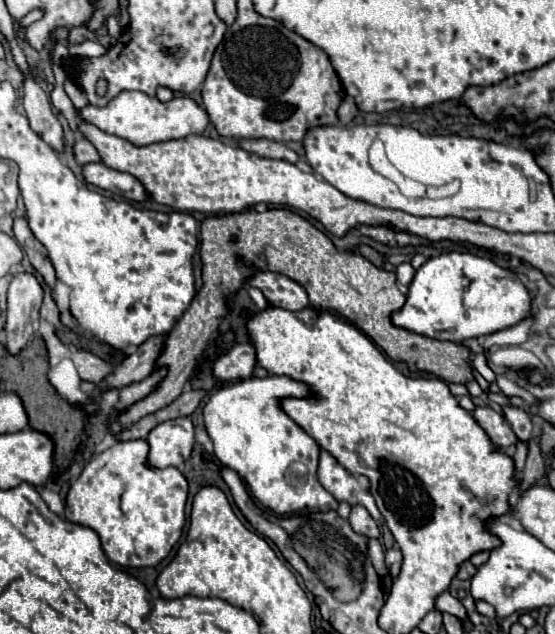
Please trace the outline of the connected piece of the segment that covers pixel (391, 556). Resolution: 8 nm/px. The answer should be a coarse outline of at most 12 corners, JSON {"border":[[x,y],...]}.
{"border":[[400,548],[386,550],[386,566],[392,578],[402,564]]}

